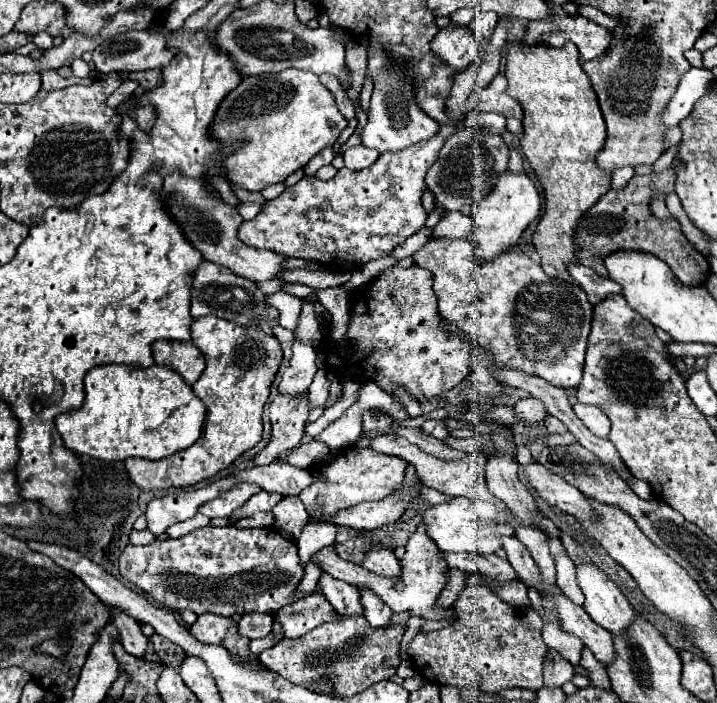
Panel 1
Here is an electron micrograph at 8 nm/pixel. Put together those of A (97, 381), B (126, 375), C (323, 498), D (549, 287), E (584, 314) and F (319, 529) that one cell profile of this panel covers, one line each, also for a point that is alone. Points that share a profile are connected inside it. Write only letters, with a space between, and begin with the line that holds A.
A B
C
D E
F

